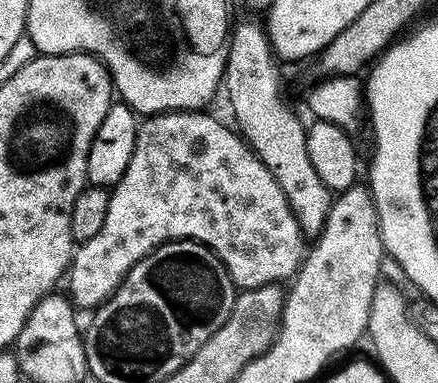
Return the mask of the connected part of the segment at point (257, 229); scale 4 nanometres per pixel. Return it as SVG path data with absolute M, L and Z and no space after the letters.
M198 110L196 112L159 112L155 116L144 117L138 123L137 133L135 134L135 148L131 154L131 162L127 162L127 170L123 178L114 184L109 194L109 205L107 206L107 219L103 222L103 227L99 229L99 234L91 238L86 244L80 245L74 251L73 259L67 269L67 281L69 280L69 290L67 296L74 309L89 308L95 310L102 302L112 294L115 289L123 282L123 278L153 248L158 248L166 240L197 240L200 244L206 244L208 248L223 262L227 270L229 280L237 283L238 289L262 288L268 284L280 285L281 280L288 281L297 275L298 268L301 267L301 261L304 260L307 251L307 237L302 232L279 182L263 166L263 162L254 154L253 149L245 143L244 139L232 127L220 124L213 116L208 116L208 111Z

